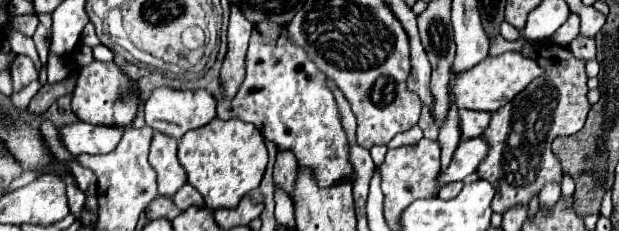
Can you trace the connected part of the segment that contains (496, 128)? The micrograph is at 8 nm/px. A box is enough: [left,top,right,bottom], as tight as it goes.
[477,47,591,215]

